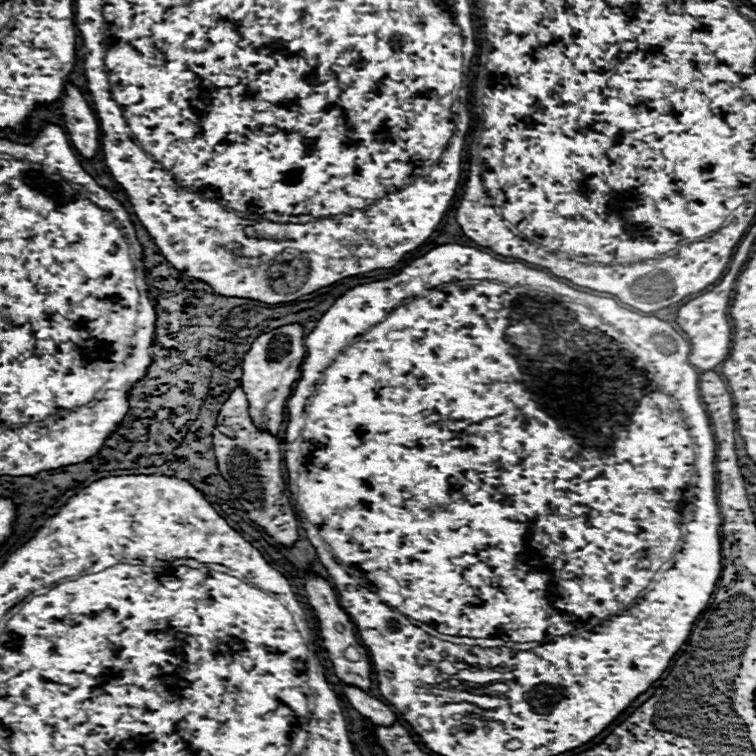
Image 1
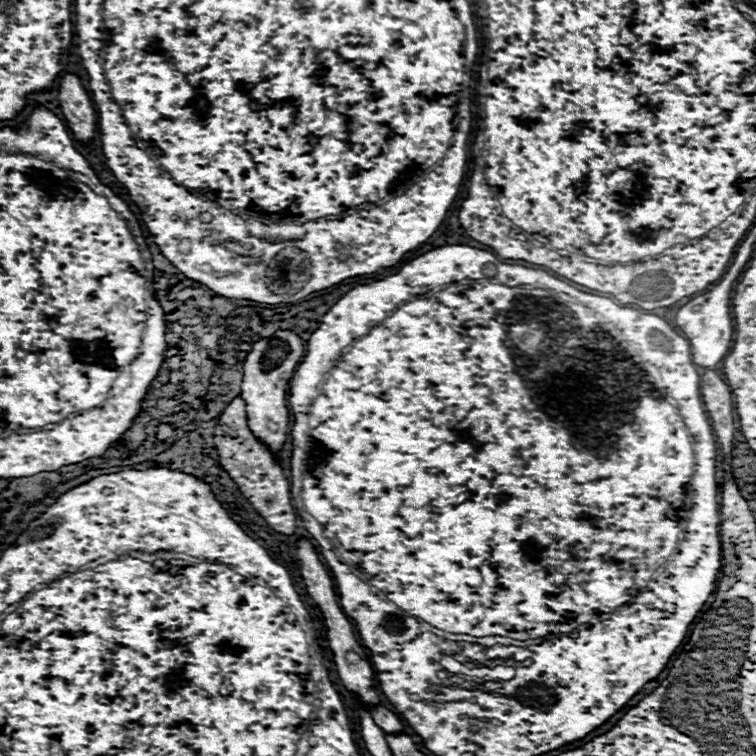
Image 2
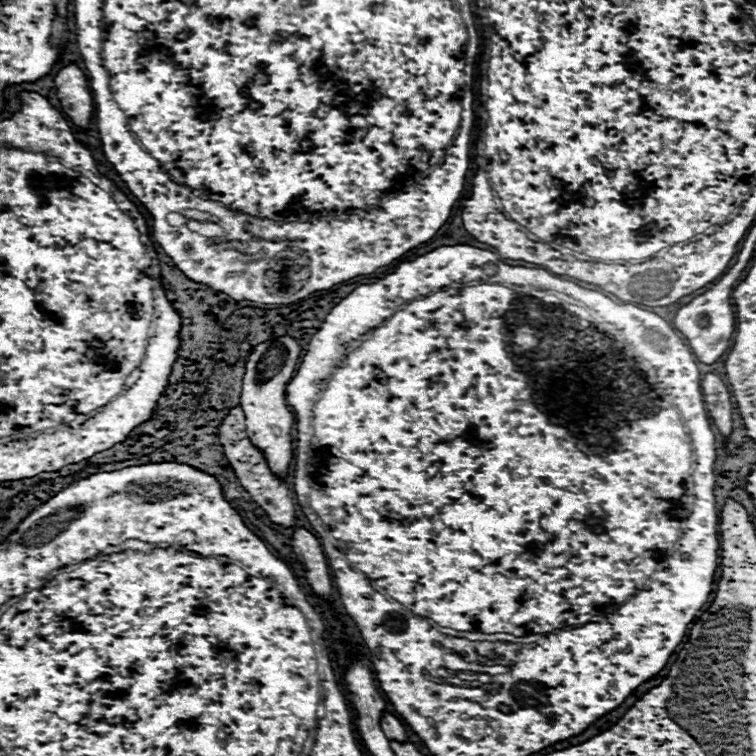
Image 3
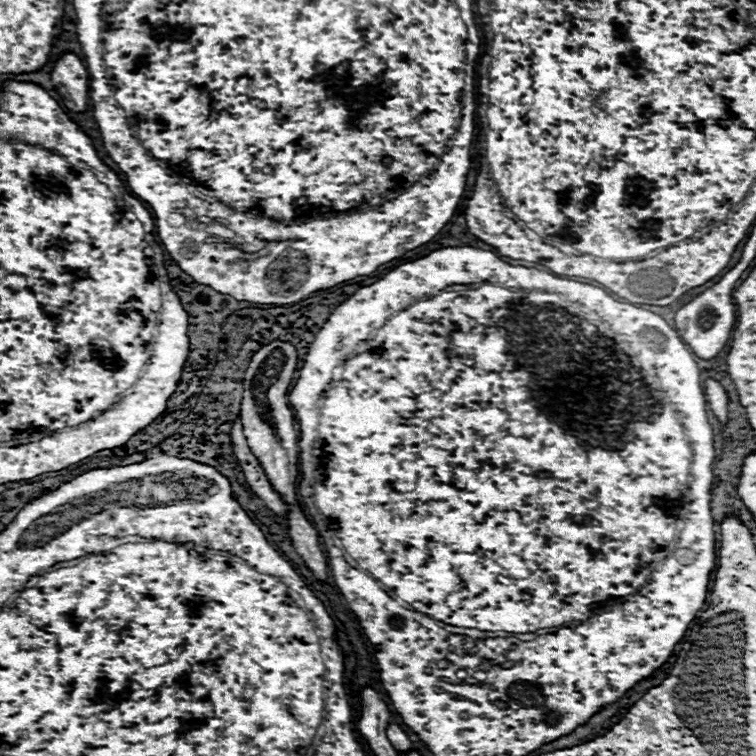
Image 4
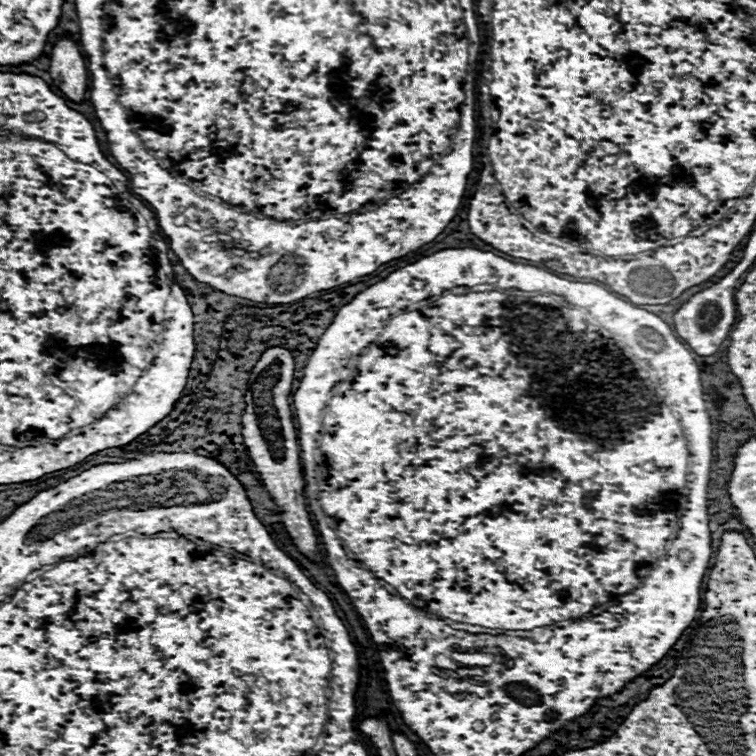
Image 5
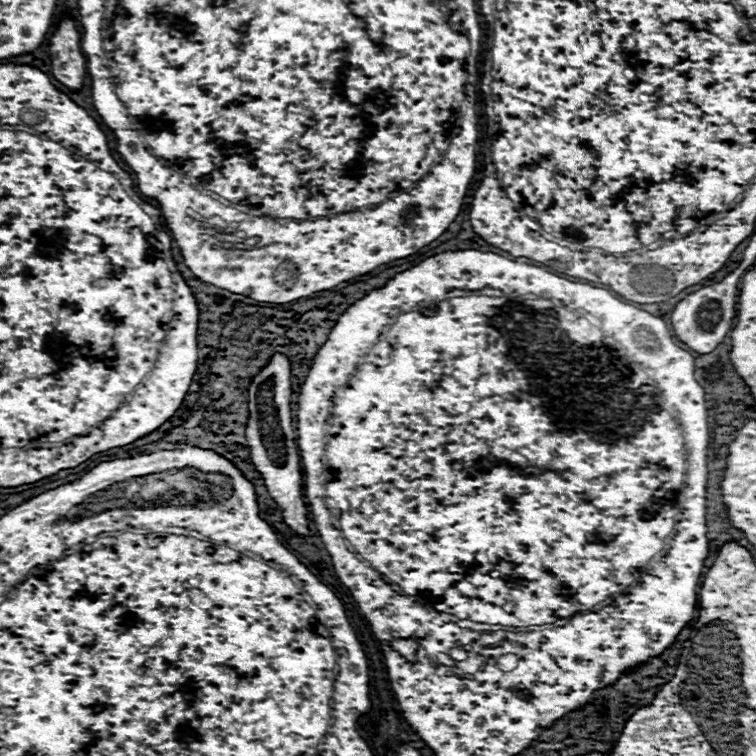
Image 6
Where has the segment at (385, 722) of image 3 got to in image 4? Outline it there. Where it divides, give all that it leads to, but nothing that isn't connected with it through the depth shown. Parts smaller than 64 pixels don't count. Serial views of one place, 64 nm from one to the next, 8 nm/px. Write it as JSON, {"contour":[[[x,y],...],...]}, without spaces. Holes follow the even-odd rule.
{"contour":[[[390,722],[390,724],[388,724],[388,728],[386,728],[386,734],[388,734],[390,742],[396,746],[396,750],[398,750],[398,752],[406,752],[406,750],[410,750],[410,748],[412,748],[412,742],[408,740],[406,732],[404,732],[398,724]]]}

